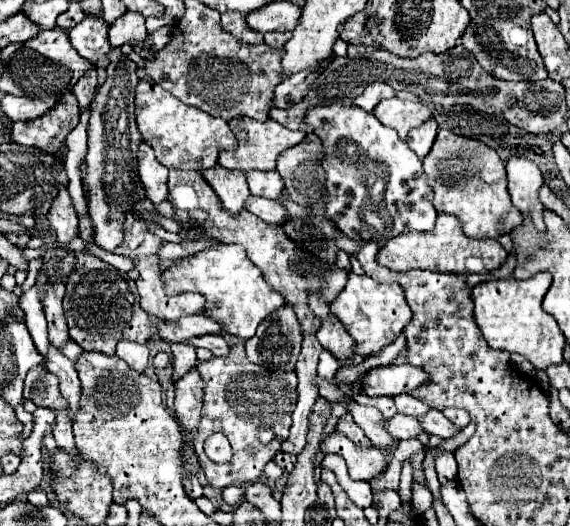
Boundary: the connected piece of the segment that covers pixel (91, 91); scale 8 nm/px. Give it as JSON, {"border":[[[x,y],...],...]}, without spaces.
{"border":[[[92,68],[92,70],[88,70],[88,74],[86,74],[84,78],[80,78],[78,84],[74,86],[74,94],[76,94],[76,98],[78,98],[80,112],[84,112],[84,110],[92,104],[92,100],[94,100],[94,96],[96,96],[96,88],[98,88],[96,70]]]}

